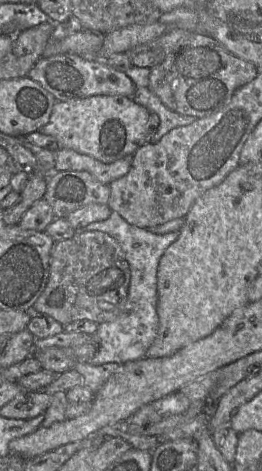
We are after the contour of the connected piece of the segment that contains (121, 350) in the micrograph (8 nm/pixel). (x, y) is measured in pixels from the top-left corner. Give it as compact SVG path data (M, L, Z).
M111 211L110 216L103 221L88 224L84 231L101 231L113 237L120 245L130 268L130 283L127 302L122 312L111 321L98 325L96 336L100 339L99 352L91 361L91 364L101 365L116 363L118 365L135 361L145 357L146 351L155 341L158 334L157 314L157 269L161 256L165 250L178 238L179 232L173 231L167 234L156 234L147 228L141 228L125 220L118 212Z

